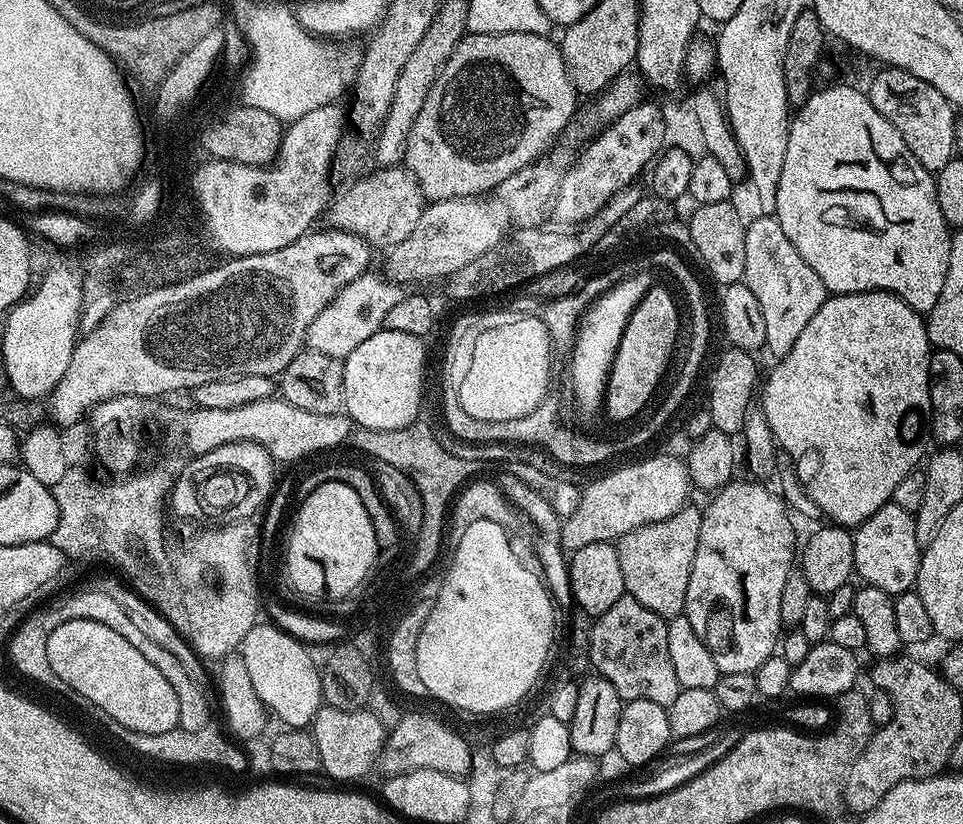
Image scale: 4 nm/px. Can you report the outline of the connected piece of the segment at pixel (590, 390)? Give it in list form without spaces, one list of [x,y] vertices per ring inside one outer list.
[[[646,274],[639,276],[630,276],[626,278],[625,285],[630,290],[626,291],[623,287],[616,287],[609,290],[606,295],[602,295],[587,309],[580,325],[577,328],[575,345],[572,347],[572,355],[568,366],[570,366],[570,382],[572,384],[572,392],[574,394],[574,402],[578,410],[578,416],[582,423],[588,424],[596,419],[598,414],[601,415],[604,407],[604,394],[608,387],[609,372],[613,366],[614,356],[617,354],[618,342],[621,341],[622,334],[625,332],[626,322],[630,318],[630,314],[636,308],[638,302],[641,301],[645,291],[649,288],[647,284]]]

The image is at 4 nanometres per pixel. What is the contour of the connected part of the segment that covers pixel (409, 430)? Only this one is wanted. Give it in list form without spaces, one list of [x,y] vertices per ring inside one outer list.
[[[423,422],[408,424],[406,427],[399,428],[398,430],[373,432],[367,438],[368,452],[374,459],[381,460],[384,464],[389,464],[393,468],[391,470],[393,473],[400,473],[407,476],[408,479],[416,480],[416,483],[419,484],[420,491],[422,491],[424,496],[424,506],[427,516],[425,517],[423,531],[414,537],[416,549],[413,550],[410,560],[417,567],[431,569],[436,560],[436,555],[440,552],[440,543],[444,540],[444,524],[446,528],[446,521],[450,516],[450,505],[453,503],[457,493],[469,483],[470,477],[468,475],[474,472],[474,465],[470,462],[462,462],[462,458],[454,458],[454,454],[450,454],[444,449],[441,437],[439,435],[436,437]]]

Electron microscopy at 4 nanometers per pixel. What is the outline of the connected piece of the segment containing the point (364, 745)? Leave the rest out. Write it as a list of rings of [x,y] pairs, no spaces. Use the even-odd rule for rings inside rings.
[[[321,706],[312,720],[310,731],[318,746],[322,772],[336,780],[356,780],[366,775],[375,764],[377,767],[386,743],[376,720],[364,711],[347,712]]]

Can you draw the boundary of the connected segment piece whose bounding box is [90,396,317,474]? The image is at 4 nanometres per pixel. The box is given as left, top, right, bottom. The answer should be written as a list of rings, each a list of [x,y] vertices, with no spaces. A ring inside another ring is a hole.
[[[119,396],[118,398],[110,398],[106,402],[99,404],[97,408],[92,409],[90,413],[90,421],[92,420],[92,448],[96,451],[96,456],[100,459],[100,464],[106,471],[120,472],[116,474],[131,473],[133,469],[137,467],[135,464],[139,462],[140,455],[144,452],[144,443],[147,442],[148,436],[156,435],[160,435],[161,438],[164,439],[164,444],[166,447],[181,448],[182,451],[188,452],[187,455],[189,457],[194,457],[206,454],[210,450],[218,450],[218,446],[222,446],[223,444],[233,444],[234,442],[255,442],[258,446],[265,448],[268,444],[268,438],[272,438],[272,440],[276,440],[276,446],[278,446],[278,444],[280,444],[280,438],[282,438],[282,430],[286,430],[286,426],[300,426],[300,434],[298,434],[298,440],[300,440],[298,444],[300,444],[300,448],[298,448],[298,454],[296,454],[296,462],[300,462],[305,458],[312,458],[317,455],[315,450],[312,448],[312,418],[310,418],[310,414],[309,416],[306,416],[306,413],[309,411],[304,410],[304,414],[300,414],[300,410],[292,410],[292,406],[287,404],[283,398],[269,398],[263,400],[262,402],[250,402],[246,406],[234,406],[230,410],[206,410],[205,408],[193,407],[191,409],[192,412],[183,412],[180,408],[171,408],[170,405],[164,403],[168,402],[161,402],[159,399],[149,398],[147,396]]]

